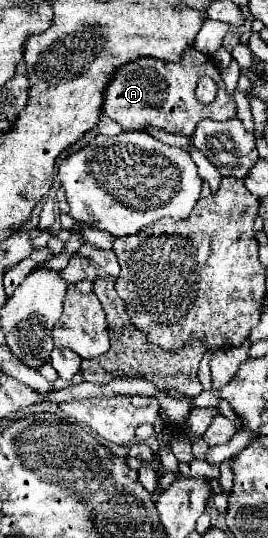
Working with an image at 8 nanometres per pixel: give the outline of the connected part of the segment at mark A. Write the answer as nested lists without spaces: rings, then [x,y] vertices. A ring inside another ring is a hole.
[[[190,46],[184,58],[176,64],[160,62],[156,58],[140,58],[140,62],[128,62],[128,66],[122,66],[116,72],[116,78],[112,78],[112,84],[108,84],[102,114],[116,120],[124,132],[148,130],[152,126],[152,128],[160,128],[172,134],[192,136],[196,124],[204,118],[210,118],[210,120],[234,118],[236,102],[232,102],[232,96],[226,92],[224,80],[214,60],[198,52],[194,46]],[[206,74],[218,84],[218,96],[208,106],[200,104],[194,98],[194,88],[196,88],[198,78]]]

